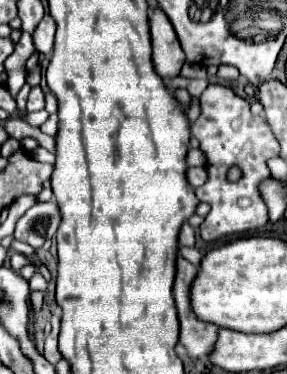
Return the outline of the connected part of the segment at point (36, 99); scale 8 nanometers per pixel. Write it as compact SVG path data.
M36 85L36 87L32 87L32 91L30 91L30 97L28 97L28 111L32 113L32 111L40 111L40 109L44 109L44 93L42 93L42 87L40 85Z

